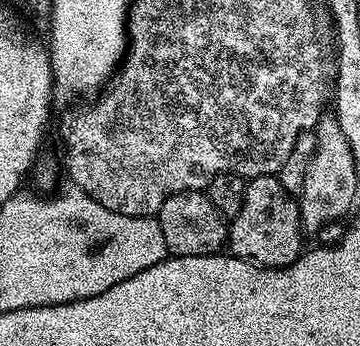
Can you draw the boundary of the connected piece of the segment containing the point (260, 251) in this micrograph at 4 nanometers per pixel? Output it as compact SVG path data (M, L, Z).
M262 174L259 178L252 178L247 182L245 200L241 204L241 212L229 222L229 250L234 257L251 262L254 266L262 266L269 270L280 270L282 266L291 266L299 255L304 253L303 238L305 231L299 215L299 203L279 183L278 177Z

